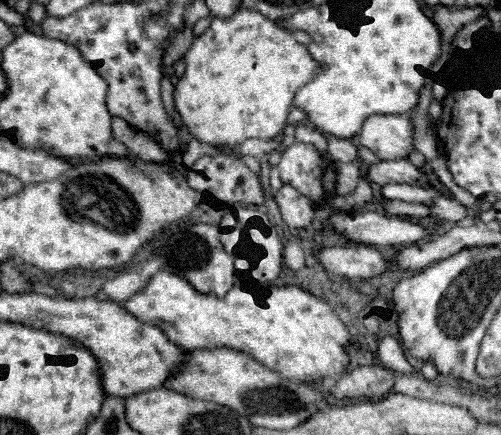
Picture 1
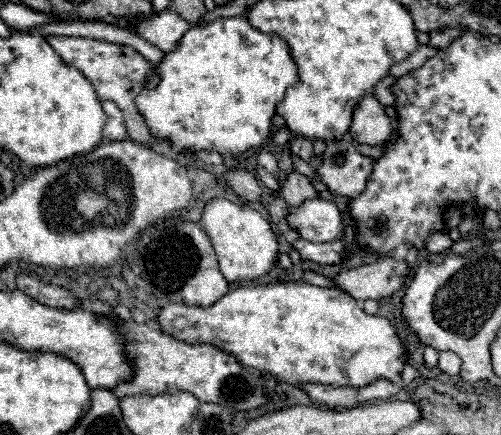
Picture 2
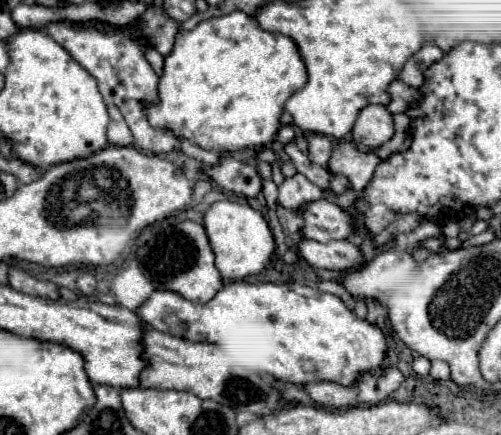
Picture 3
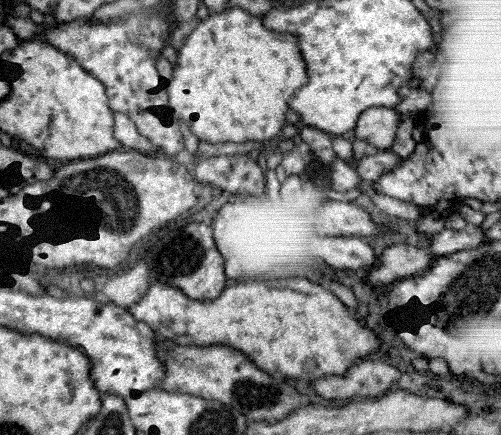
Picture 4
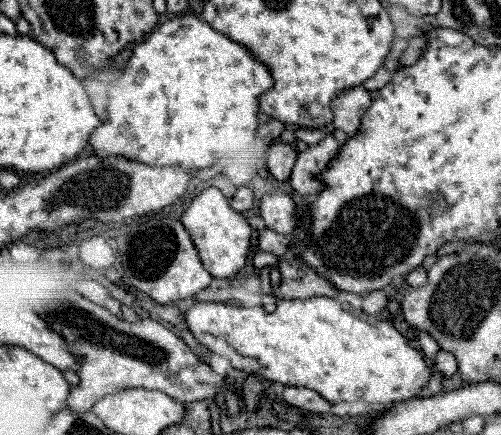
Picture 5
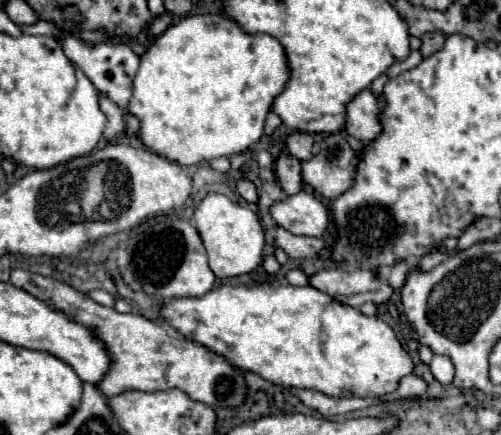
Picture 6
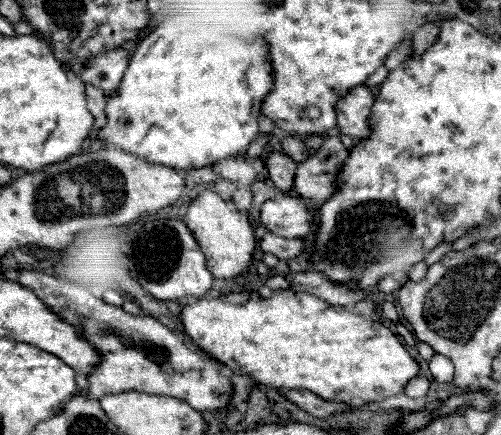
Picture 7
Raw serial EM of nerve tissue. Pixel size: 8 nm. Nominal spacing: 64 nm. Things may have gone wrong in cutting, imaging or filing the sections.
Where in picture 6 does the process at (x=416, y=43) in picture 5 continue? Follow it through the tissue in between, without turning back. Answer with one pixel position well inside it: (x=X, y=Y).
(x=432, y=43)

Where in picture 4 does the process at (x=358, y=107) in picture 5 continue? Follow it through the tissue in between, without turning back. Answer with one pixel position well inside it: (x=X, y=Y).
(x=378, y=127)

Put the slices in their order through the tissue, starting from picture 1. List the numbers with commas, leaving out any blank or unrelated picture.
1, 4, 3, 2, 6, 7, 5

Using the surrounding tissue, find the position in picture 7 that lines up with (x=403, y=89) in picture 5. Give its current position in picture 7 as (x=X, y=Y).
(x=403, y=84)

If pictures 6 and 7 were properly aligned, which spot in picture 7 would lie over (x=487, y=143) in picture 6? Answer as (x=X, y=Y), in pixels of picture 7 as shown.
(x=489, y=138)

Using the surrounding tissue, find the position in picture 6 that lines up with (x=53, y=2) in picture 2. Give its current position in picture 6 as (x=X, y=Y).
(x=62, y=0)

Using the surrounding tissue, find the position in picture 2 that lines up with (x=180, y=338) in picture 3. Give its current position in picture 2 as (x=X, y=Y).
(x=186, y=343)

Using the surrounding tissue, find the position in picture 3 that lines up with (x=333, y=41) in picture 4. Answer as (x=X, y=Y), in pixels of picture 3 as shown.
(x=337, y=39)

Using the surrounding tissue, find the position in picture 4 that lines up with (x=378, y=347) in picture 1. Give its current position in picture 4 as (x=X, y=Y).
(x=377, y=341)

